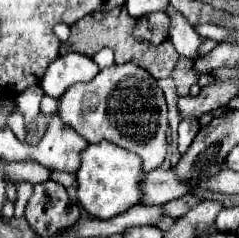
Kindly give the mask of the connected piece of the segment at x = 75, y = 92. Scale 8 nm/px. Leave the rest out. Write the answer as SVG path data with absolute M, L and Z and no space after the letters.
M126 62L126 64L114 64L110 68L104 68L96 74L94 80L90 80L88 84L76 84L72 88L68 88L64 92L64 96L60 98L60 108L58 108L60 118L70 124L80 136L84 136L90 144L108 140L128 152L134 152L140 156L142 160L142 170L144 172L152 172L156 168L162 166L164 158L166 158L166 150L168 150L168 110L166 110L166 100L162 90L158 88L156 78L152 78L152 74L148 74L144 68L140 68L138 64Z

